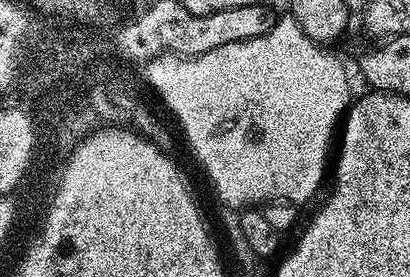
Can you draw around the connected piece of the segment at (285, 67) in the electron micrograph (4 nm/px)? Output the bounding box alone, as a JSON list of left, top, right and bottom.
[147,17,350,209]

